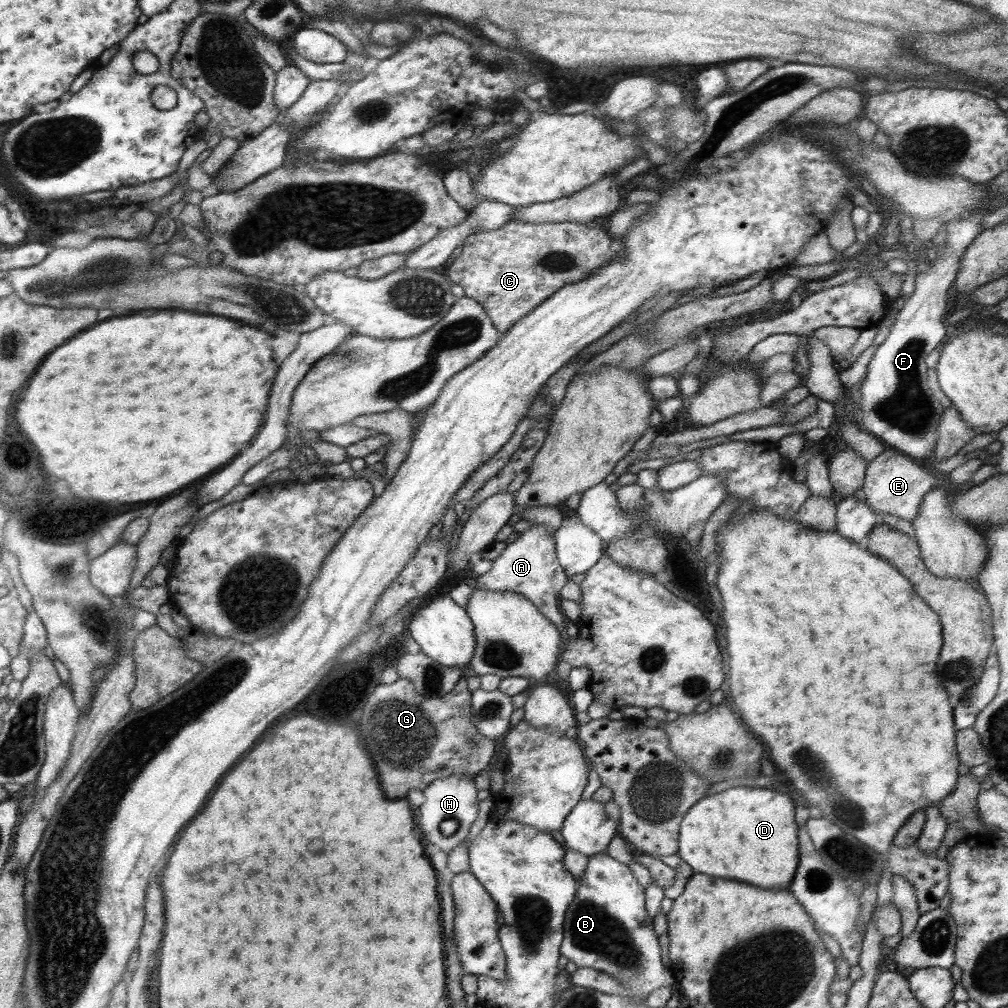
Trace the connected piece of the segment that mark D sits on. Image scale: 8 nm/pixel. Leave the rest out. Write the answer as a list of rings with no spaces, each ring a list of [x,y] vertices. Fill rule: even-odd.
[[[732,787],[702,797],[679,826],[678,856],[694,873],[742,880],[768,890],[786,890],[798,868],[794,802],[776,790]]]

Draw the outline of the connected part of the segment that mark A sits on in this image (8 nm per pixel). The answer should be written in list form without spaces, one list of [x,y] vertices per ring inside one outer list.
[[[533,524],[530,529],[522,531],[521,533],[514,534],[510,541],[507,541],[506,548],[501,554],[493,560],[492,568],[488,570],[483,576],[478,576],[478,579],[473,581],[474,588],[488,589],[490,591],[511,591],[518,593],[518,595],[526,597],[530,600],[534,607],[544,615],[560,633],[562,641],[566,642],[571,637],[567,635],[565,630],[567,629],[568,619],[560,612],[560,591],[562,587],[569,582],[569,577],[562,569],[562,565],[558,562],[557,554],[555,551],[555,530],[547,527],[544,524]]]

